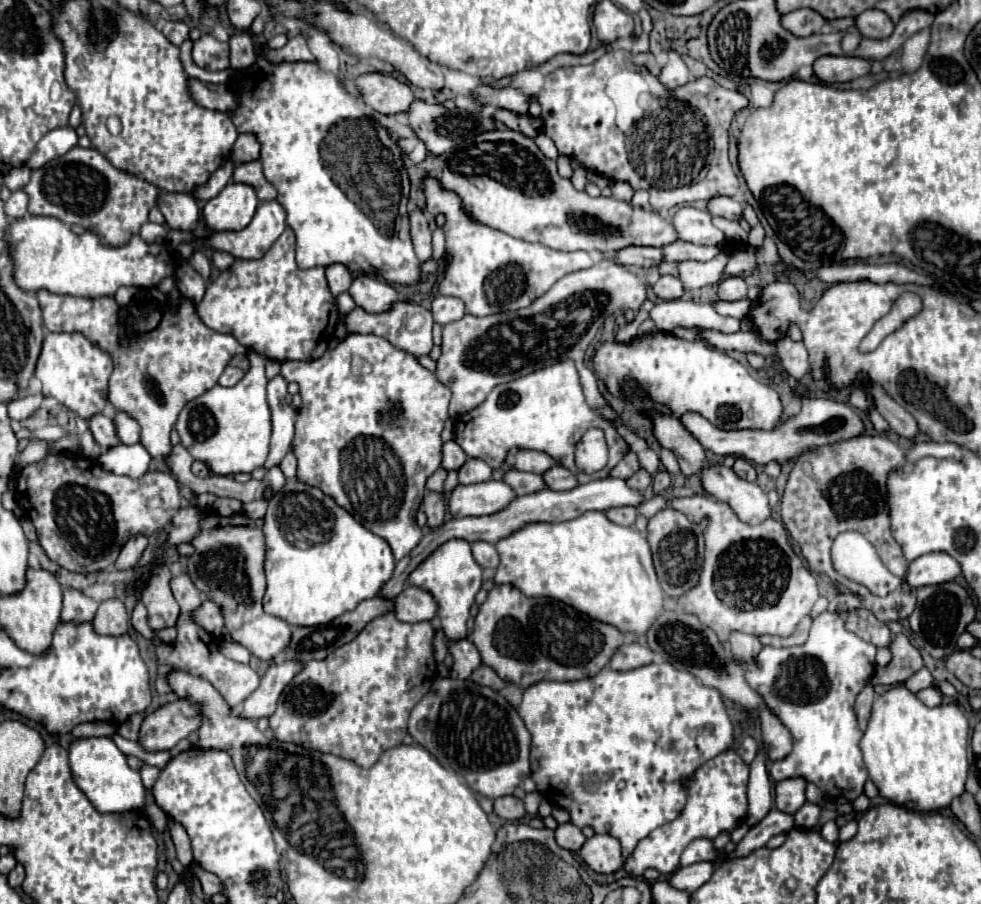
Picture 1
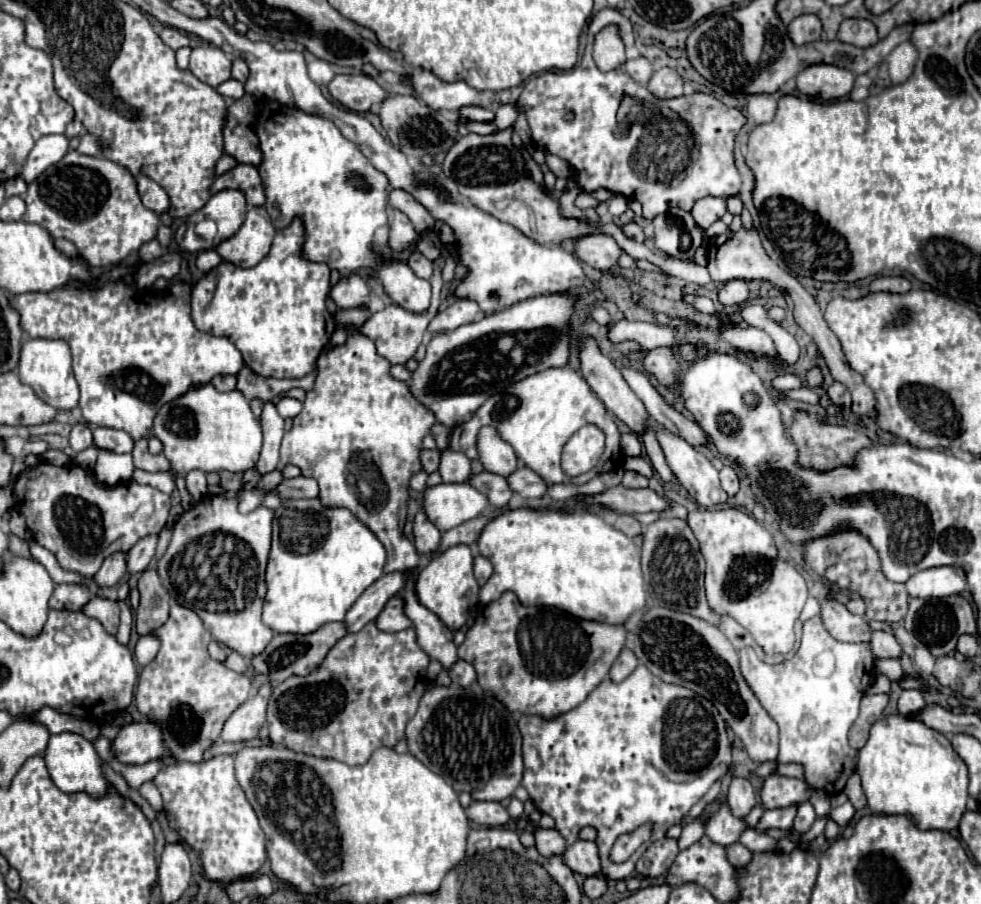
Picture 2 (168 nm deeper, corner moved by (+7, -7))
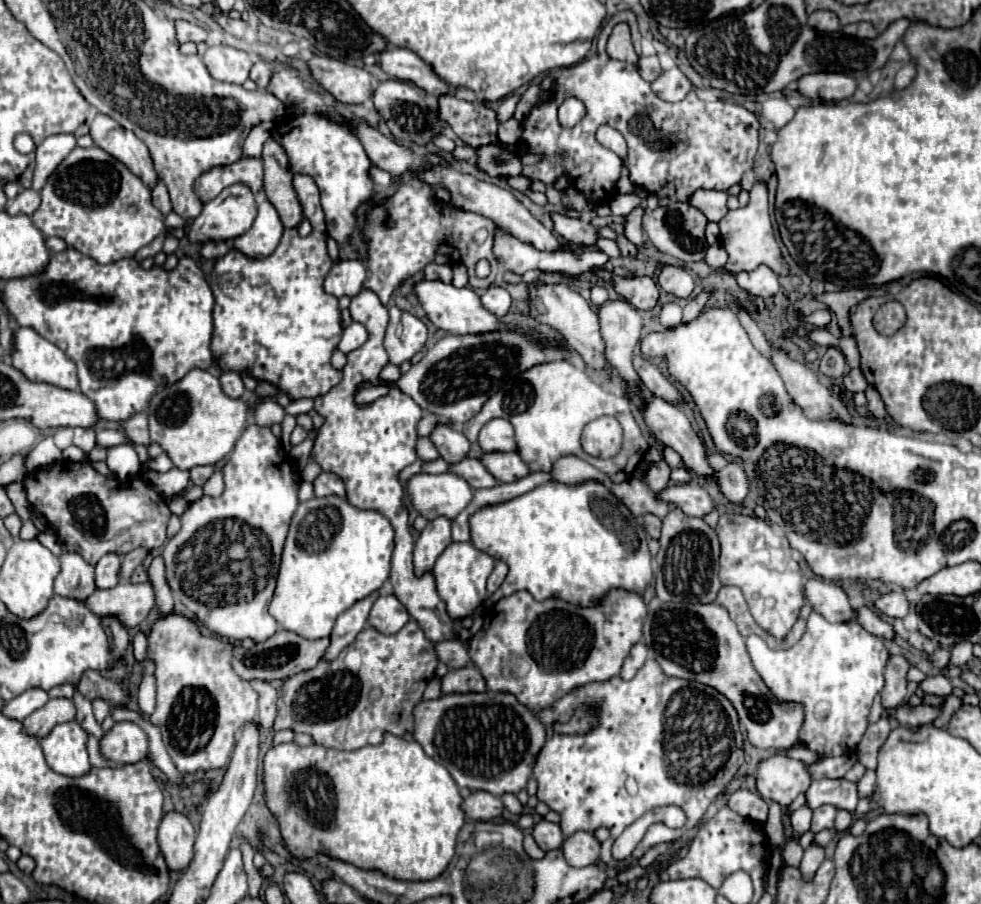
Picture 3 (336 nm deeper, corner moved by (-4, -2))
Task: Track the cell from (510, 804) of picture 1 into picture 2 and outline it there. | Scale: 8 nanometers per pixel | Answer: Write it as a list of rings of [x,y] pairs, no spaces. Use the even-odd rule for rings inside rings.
[[[473,801],[465,809],[465,813],[471,821],[485,827],[501,827],[511,819],[507,809],[501,807],[497,801]]]

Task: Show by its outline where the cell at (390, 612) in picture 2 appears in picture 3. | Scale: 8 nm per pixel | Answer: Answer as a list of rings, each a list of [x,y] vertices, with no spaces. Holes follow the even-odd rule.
[[[380,596],[370,612],[370,626],[384,634],[396,634],[410,620],[408,610],[400,604],[396,596]]]

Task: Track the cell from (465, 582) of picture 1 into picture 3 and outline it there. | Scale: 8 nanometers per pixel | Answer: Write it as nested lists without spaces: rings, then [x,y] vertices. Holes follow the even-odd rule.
[[[452,542],[436,560],[432,574],[436,578],[438,596],[446,602],[446,610],[452,618],[464,618],[472,614],[486,598],[486,578],[494,568],[494,558],[478,550],[472,542]]]

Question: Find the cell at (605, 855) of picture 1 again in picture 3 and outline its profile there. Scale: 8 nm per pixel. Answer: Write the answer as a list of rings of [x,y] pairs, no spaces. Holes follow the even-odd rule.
[[[580,830],[564,840],[562,852],[570,866],[574,866],[574,868],[590,866],[600,860],[600,842],[596,840],[596,836],[592,832]]]

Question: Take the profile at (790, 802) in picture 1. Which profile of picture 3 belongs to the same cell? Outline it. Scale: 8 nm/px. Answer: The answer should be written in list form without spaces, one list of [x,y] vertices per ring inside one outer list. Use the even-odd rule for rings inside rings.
[[[770,756],[758,764],[756,788],[764,800],[774,800],[780,806],[792,804],[792,800],[806,792],[810,786],[810,774],[804,762],[786,756]]]

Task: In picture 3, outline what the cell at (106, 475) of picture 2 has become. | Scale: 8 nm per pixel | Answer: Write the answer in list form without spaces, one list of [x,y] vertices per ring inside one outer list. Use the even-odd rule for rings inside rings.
[[[120,444],[120,446],[108,448],[106,464],[108,464],[110,472],[118,478],[128,478],[142,470],[138,454],[134,452],[134,448],[130,444]]]

